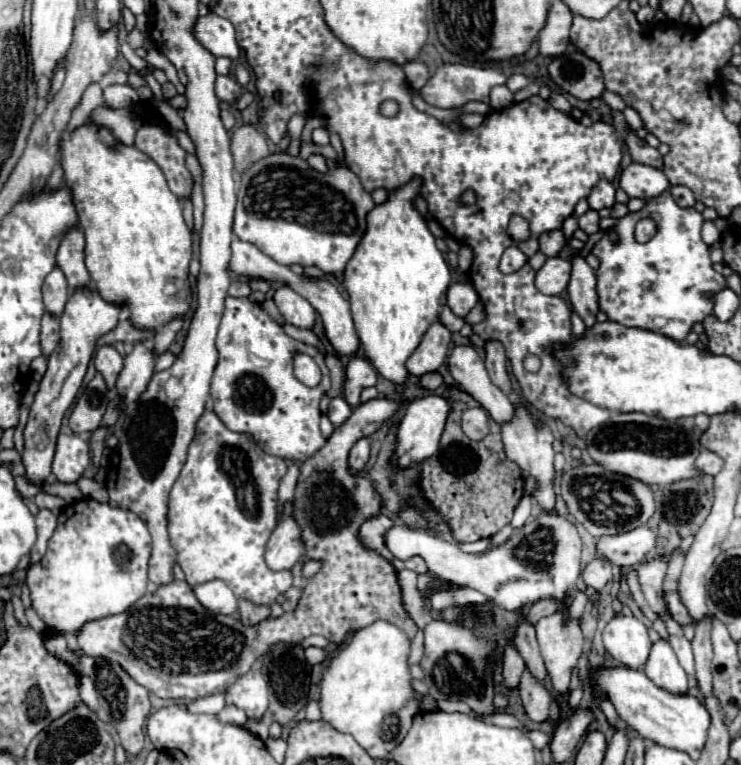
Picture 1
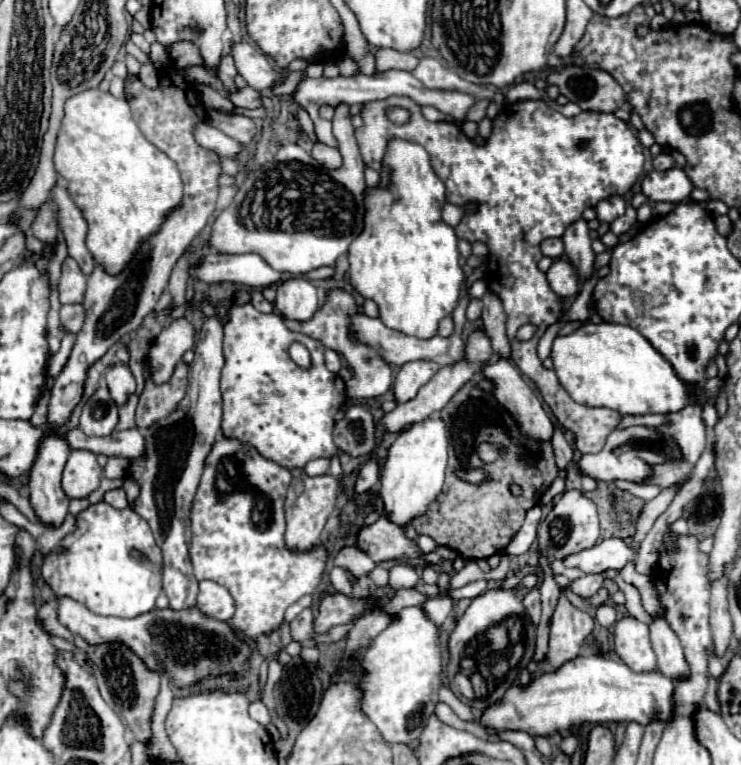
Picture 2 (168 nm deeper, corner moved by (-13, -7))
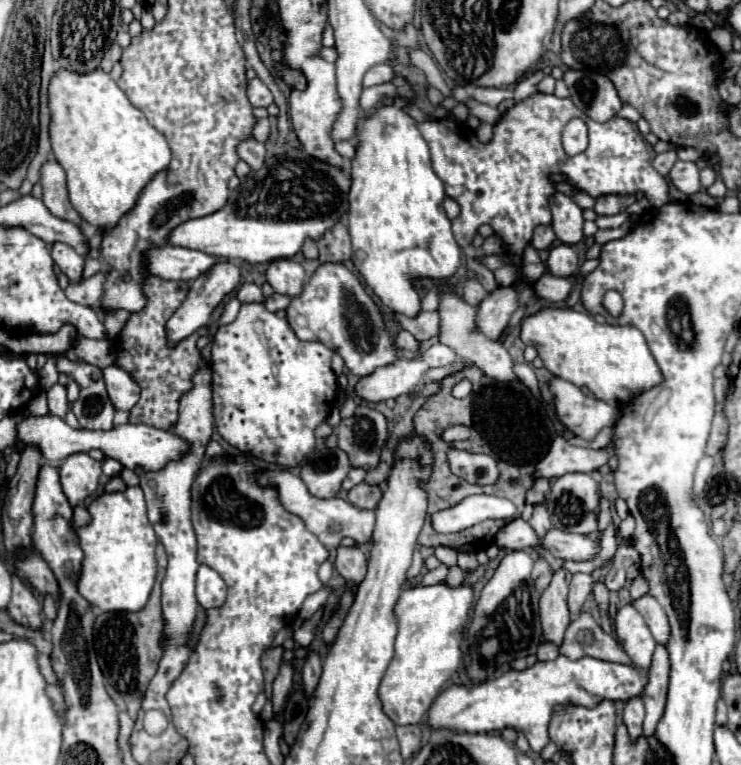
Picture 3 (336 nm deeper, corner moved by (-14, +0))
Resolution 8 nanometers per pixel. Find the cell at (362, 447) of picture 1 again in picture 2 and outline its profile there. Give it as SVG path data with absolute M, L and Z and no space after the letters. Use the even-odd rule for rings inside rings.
M374 457L368 459L368 461L364 463L364 467L362 467L358 479L356 479L356 487L354 487L354 491L356 491L356 493L364 493L364 491L368 491L372 485L378 483L378 479L380 479L378 473L380 473L380 469L378 469L378 461L376 461Z

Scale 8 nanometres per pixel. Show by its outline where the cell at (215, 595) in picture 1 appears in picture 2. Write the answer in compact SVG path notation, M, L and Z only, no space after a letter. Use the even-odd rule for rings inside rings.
M200 581L198 609L214 619L228 621L234 615L234 599L230 591L226 591L226 587L214 581Z

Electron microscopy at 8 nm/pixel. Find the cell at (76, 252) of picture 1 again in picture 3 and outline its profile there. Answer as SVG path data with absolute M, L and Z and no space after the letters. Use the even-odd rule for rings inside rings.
M47 160L41 166L41 186L43 186L43 202L55 216L71 220L75 224L81 222L77 210L69 202L65 186L65 170L57 160Z

